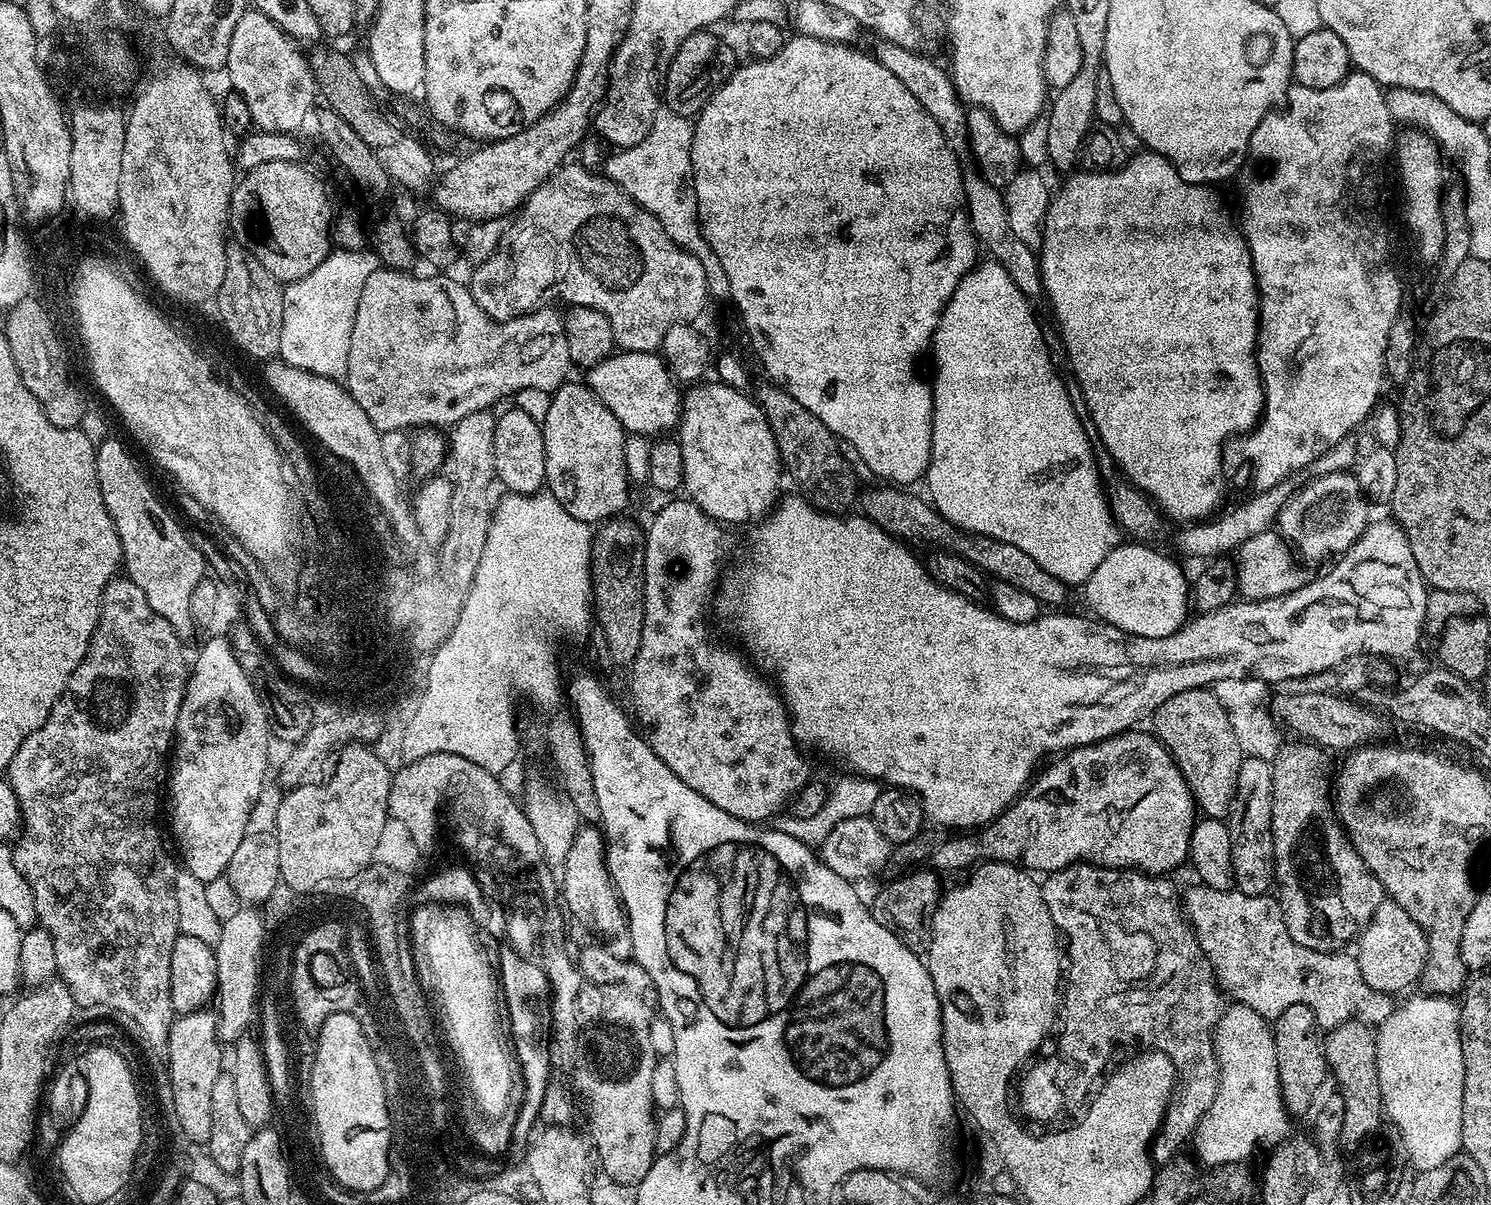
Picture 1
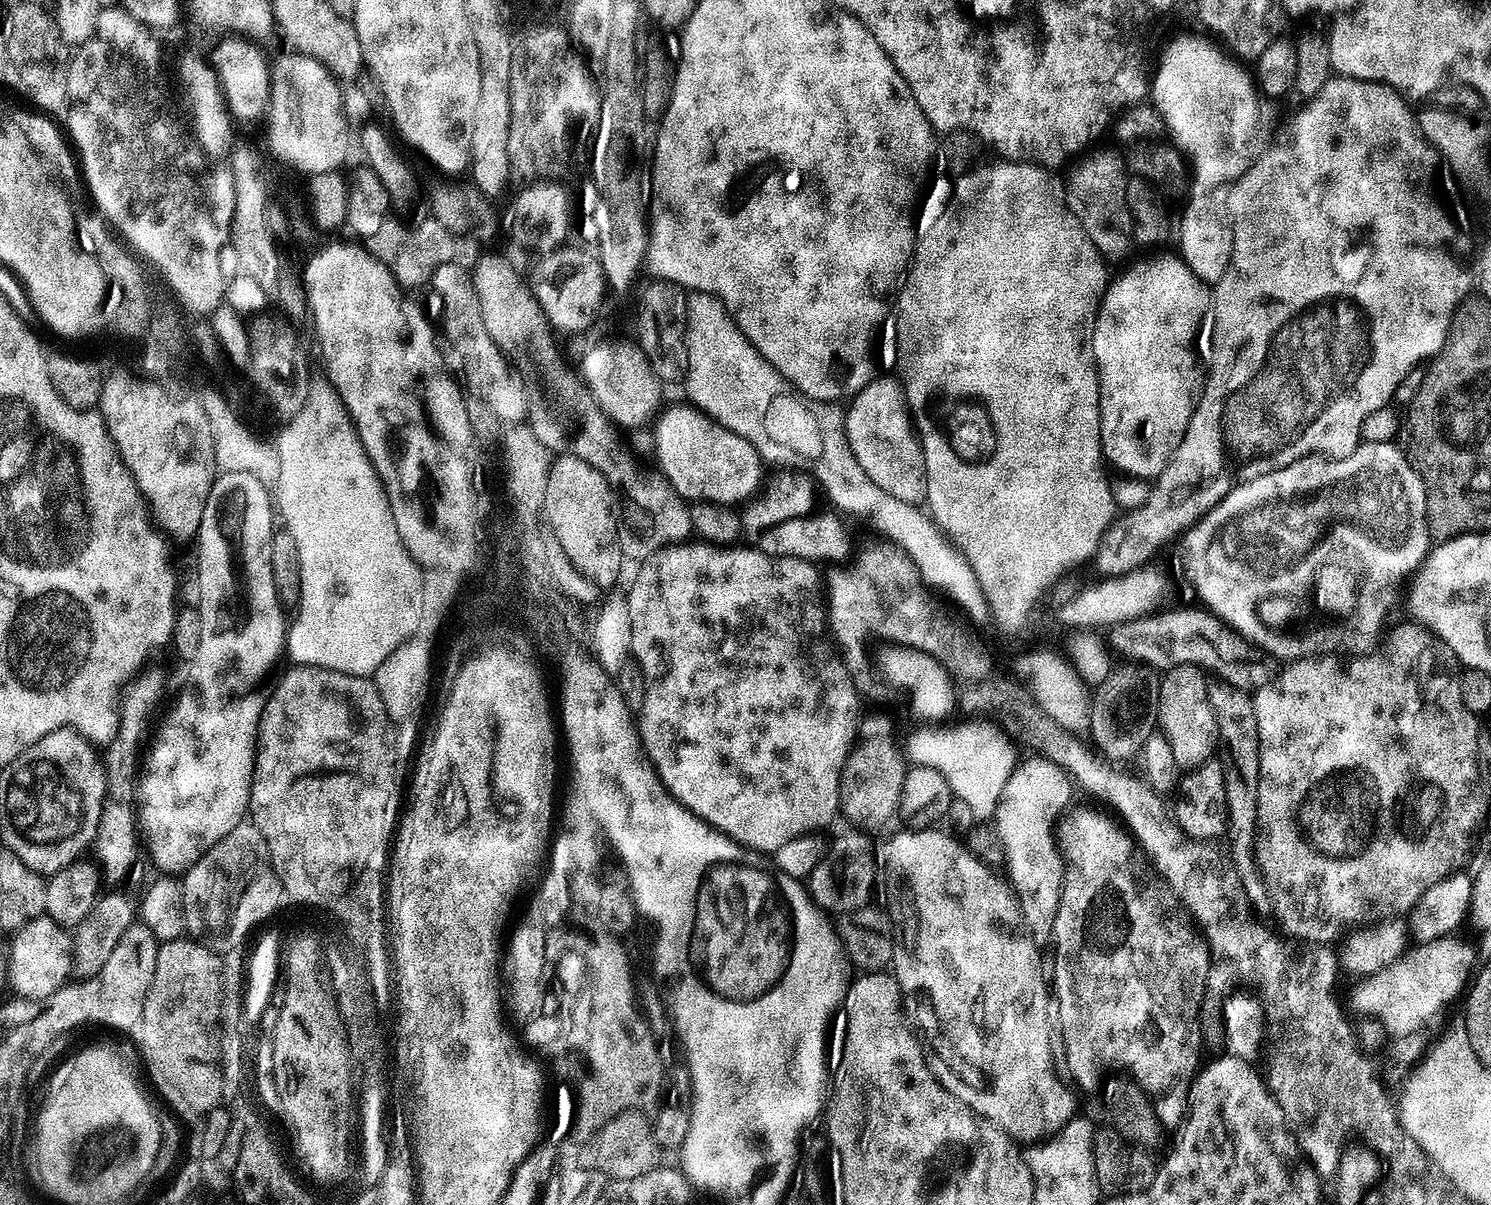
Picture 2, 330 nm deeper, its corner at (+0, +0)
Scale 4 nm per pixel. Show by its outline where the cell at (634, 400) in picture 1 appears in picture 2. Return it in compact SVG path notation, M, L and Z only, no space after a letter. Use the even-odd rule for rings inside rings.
M683 403L676 404L673 408L665 407L655 417L656 429L652 432L656 460L660 463L656 464L678 495L688 502L708 500L712 504L733 506L732 504L744 499L754 488L759 489L762 484L762 456L756 445L726 430L717 420L711 420L691 403Z

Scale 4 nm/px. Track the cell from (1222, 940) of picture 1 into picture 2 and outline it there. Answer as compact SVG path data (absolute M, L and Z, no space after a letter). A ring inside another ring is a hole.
M1455 935L1443 936L1429 944L1420 944L1417 949L1409 947L1381 972L1363 977L1355 985L1356 1007L1361 1012L1380 1016L1384 1024L1397 1033L1411 1032L1428 1017L1439 1017L1451 1000L1461 999L1474 972L1471 946L1456 939Z

